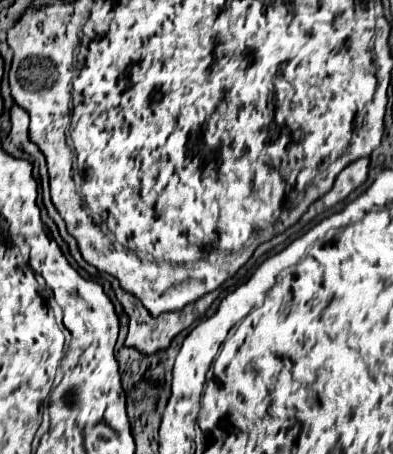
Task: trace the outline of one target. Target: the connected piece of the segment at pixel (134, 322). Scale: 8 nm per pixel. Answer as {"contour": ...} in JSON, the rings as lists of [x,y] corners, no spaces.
{"contour":[[[109,276],[109,282],[111,282],[111,286],[113,286],[113,290],[115,290],[115,294],[117,294],[117,298],[119,298],[121,306],[123,306],[123,310],[129,314],[129,334],[127,334],[125,344],[127,344],[127,346],[133,346],[133,348],[139,348],[139,350],[145,352],[145,354],[151,354],[151,352],[157,352],[157,350],[167,348],[167,346],[171,344],[171,340],[173,340],[181,330],[185,330],[195,318],[199,318],[199,316],[205,312],[205,306],[203,306],[203,304],[209,306],[209,304],[213,302],[213,298],[215,298],[215,292],[209,292],[209,294],[205,294],[203,298],[195,300],[193,304],[187,304],[187,306],[185,306],[183,310],[179,310],[179,312],[173,310],[173,312],[165,312],[165,314],[161,314],[159,318],[155,318],[155,316],[149,314],[149,310],[143,308],[143,304],[137,300],[137,296],[125,292],[125,290],[119,286],[117,278]]]}

